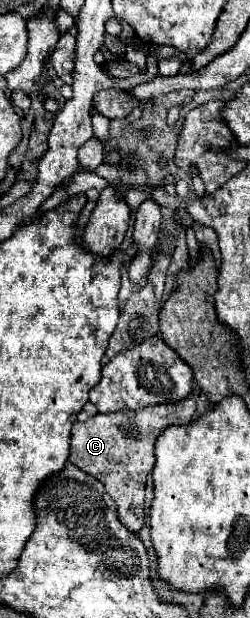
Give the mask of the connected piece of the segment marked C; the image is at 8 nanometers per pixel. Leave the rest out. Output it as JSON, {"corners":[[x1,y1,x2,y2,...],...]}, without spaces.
{"corners":[[191,397,175,405,157,405,131,413,123,409,119,413,95,415,85,423,75,423,71,433,71,453,69,461,103,481,107,495,117,505,119,521,133,533,143,527,143,499,145,499,145,479,155,463,155,441,169,425,185,425,195,417,195,401]]}

